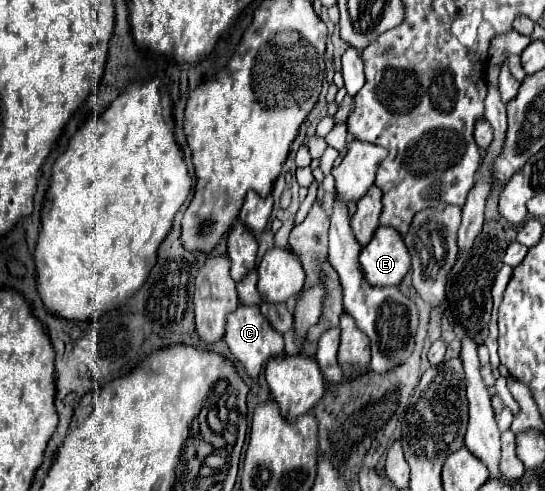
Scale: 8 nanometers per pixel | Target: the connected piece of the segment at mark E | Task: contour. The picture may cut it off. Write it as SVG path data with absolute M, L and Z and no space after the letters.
M377 227L371 241L359 255L365 279L371 285L389 287L399 285L411 269L409 253L403 237L393 227Z

